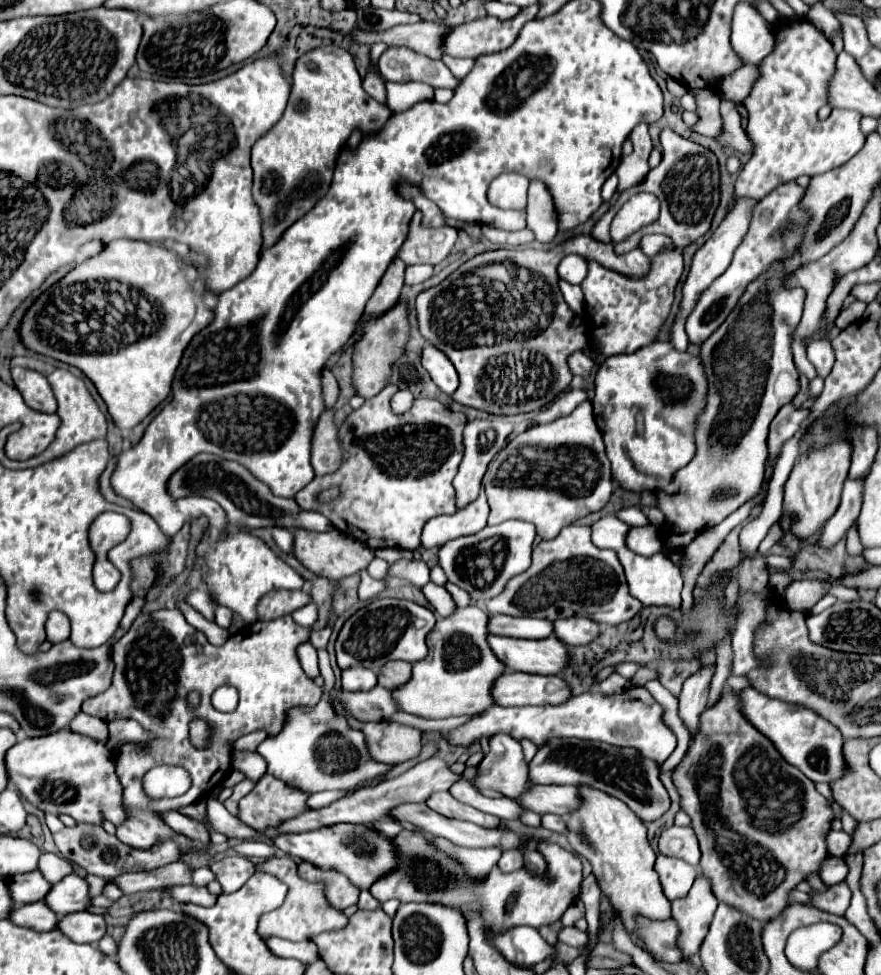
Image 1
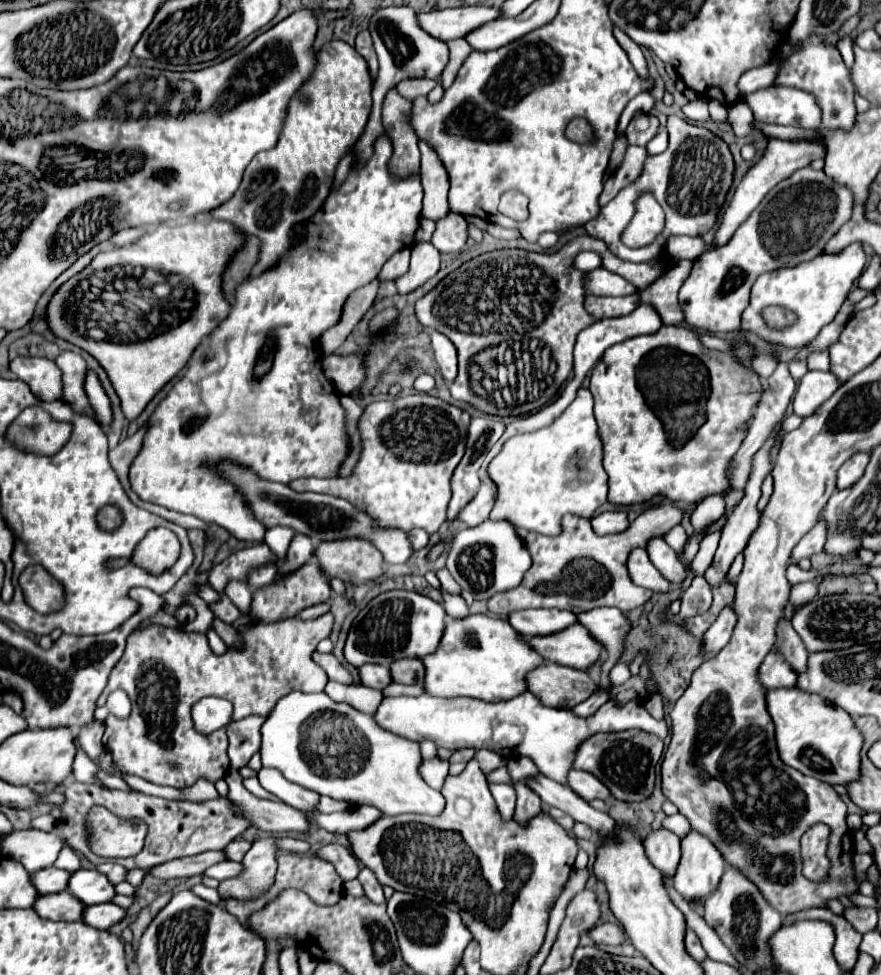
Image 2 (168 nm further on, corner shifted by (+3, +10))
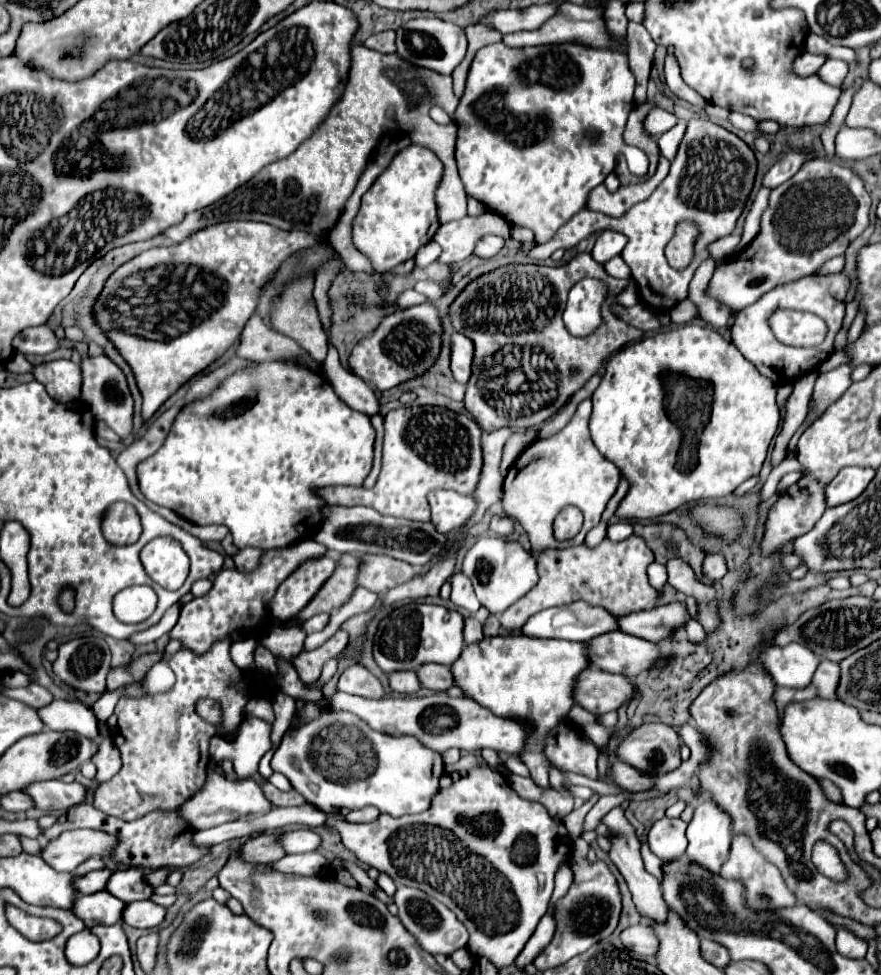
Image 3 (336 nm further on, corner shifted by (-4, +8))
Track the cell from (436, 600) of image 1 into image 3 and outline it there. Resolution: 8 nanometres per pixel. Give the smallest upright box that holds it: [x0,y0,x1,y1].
[465,617,485,645]

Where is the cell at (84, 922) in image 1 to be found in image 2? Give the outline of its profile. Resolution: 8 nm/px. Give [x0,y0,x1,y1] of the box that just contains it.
[82,903,126,929]

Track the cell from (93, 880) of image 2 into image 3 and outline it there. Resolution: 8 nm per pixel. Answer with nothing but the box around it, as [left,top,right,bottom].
[107,867,153,903]

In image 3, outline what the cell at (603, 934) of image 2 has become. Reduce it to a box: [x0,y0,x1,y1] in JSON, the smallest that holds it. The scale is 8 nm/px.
[621,923,659,957]

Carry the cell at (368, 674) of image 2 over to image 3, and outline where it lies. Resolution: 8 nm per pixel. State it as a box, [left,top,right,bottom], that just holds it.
[389,671,421,695]

